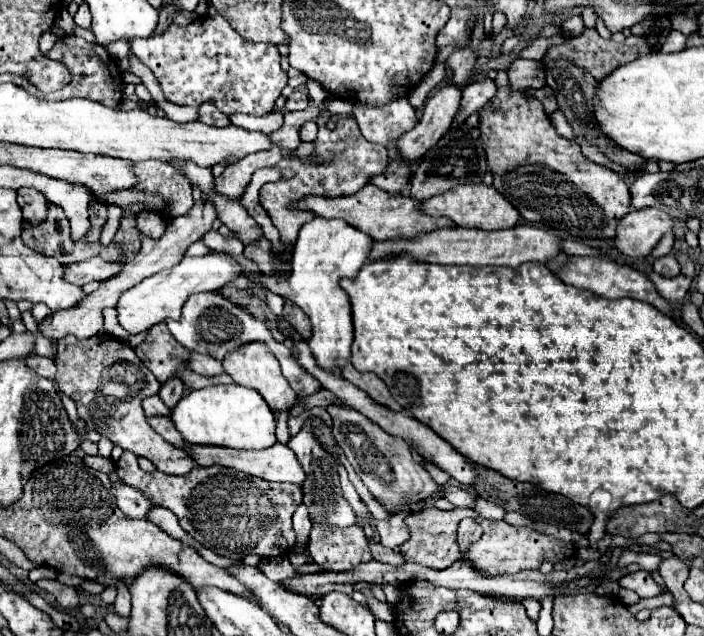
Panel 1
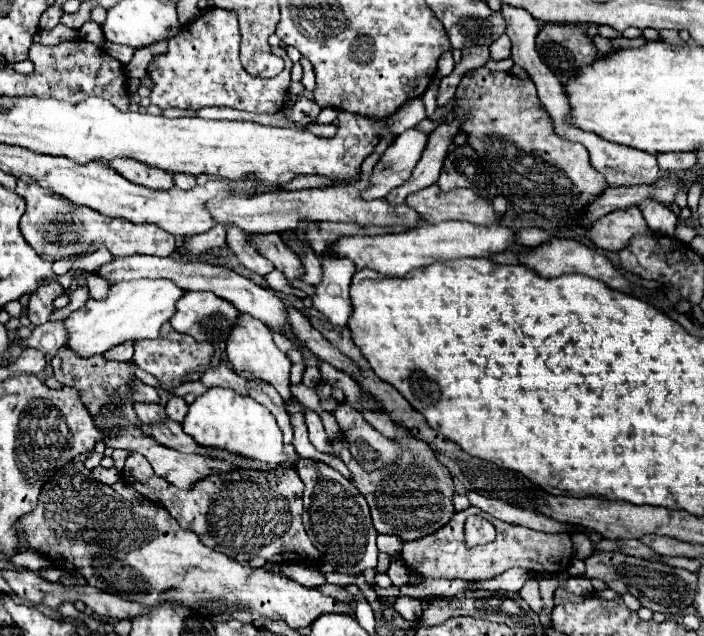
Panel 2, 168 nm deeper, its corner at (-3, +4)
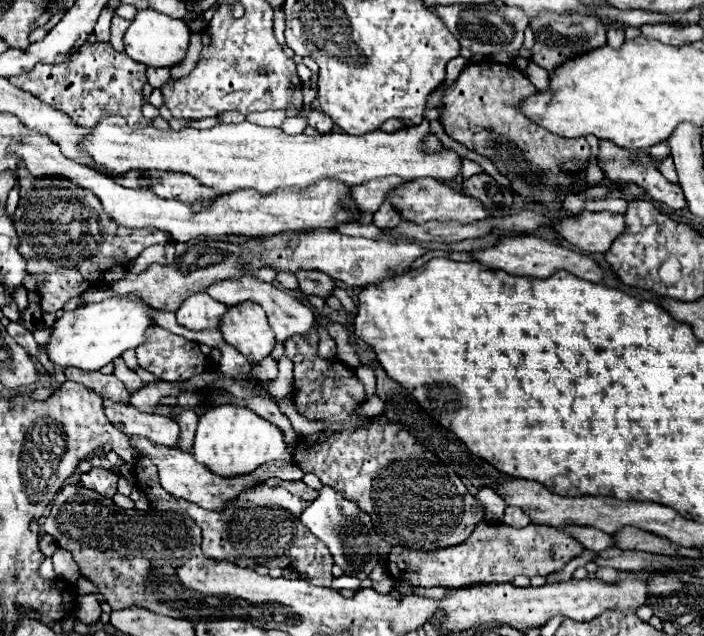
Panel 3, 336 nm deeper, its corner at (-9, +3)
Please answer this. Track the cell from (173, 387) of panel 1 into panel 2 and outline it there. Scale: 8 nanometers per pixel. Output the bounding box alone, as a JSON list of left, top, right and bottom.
[166,396,188,422]

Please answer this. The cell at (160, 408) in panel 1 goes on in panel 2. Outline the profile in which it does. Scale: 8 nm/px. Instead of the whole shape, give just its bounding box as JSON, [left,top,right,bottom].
[134,384,160,402]

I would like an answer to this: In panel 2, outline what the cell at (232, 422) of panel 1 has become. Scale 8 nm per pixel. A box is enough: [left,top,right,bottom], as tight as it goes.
[182,388,286,464]

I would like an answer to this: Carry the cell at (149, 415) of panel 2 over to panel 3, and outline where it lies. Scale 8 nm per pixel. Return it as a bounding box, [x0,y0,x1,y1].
[130,381,178,413]

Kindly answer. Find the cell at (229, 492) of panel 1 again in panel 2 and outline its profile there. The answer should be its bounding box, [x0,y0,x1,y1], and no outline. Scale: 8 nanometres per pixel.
[122,454,320,564]

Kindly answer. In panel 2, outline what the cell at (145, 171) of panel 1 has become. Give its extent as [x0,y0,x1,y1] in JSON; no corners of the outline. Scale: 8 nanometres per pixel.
[172,172,196,190]

